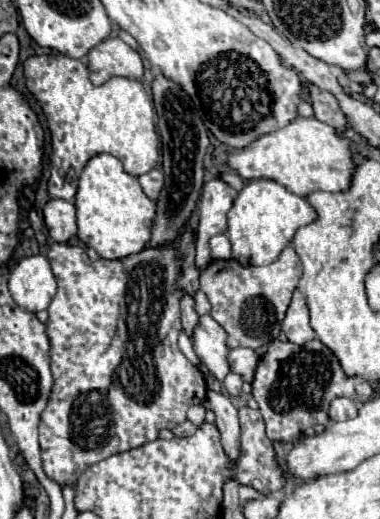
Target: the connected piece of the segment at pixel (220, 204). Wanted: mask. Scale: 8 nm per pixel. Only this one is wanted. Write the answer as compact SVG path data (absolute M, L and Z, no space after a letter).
M213 178L203 186L201 202L199 202L199 228L197 228L197 270L205 270L211 262L209 254L209 238L215 234L223 234L227 230L227 212L231 210L235 198L235 190L225 184L221 178Z

